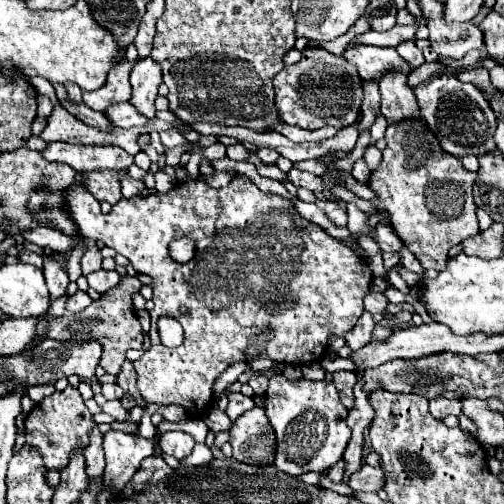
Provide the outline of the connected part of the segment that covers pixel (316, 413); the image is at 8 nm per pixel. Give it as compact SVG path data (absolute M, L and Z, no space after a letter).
M277 373L269 375L271 383L265 393L265 411L277 433L275 465L283 473L301 475L307 471L325 471L333 467L351 439L351 429L345 423L347 409L339 401L337 389L327 381L285 379Z

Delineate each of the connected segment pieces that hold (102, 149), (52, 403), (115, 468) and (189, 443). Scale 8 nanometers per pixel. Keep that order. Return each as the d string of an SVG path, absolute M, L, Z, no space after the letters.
M49 143L45 151L41 151L47 161L67 163L75 171L93 171L93 169L125 169L133 163L133 155L129 155L119 145L79 145L79 143Z
M67 385L63 391L55 391L33 407L25 419L25 443L37 449L45 461L47 469L63 471L69 463L69 457L75 449L85 449L89 445L89 433L95 427L93 415L85 407L77 387Z
M109 431L103 435L105 475L103 485L111 495L117 495L139 469L141 461L153 455L153 441L131 437L123 431Z
M169 431L169 433L161 435L159 445L161 445L163 455L171 455L171 457L175 457L175 459L181 461L181 459L185 459L185 457L191 455L195 441L185 431Z

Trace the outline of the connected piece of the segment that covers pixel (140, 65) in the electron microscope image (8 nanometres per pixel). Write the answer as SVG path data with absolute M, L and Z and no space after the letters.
M151 57L139 59L131 71L131 85L133 85L133 97L129 99L139 113L153 119L155 117L155 97L157 87L163 83L161 65L153 61Z

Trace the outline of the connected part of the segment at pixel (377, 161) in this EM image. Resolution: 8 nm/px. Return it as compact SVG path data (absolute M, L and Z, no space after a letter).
M369 145L367 151L365 151L365 155L363 155L363 159L365 159L365 163L369 165L369 169L375 171L375 169L379 169L379 165L381 165L381 151L379 151L377 147Z

